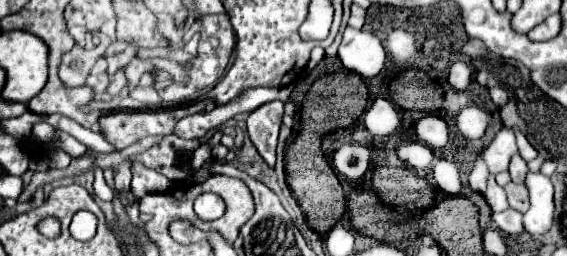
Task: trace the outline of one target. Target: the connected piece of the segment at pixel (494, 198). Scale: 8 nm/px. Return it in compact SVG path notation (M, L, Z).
M488 177L487 181L487 189L484 197L486 197L486 201L488 201L488 205L492 207L492 211L504 211L506 207L508 207L508 199L506 199L506 191L498 185L495 181L495 177Z

